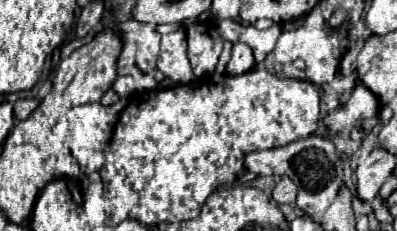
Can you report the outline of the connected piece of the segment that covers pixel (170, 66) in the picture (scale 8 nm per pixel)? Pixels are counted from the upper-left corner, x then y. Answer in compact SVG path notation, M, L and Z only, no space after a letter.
M175 30L161 36L161 52L157 56L157 70L173 84L185 84L193 78L193 70L187 60L185 30Z

